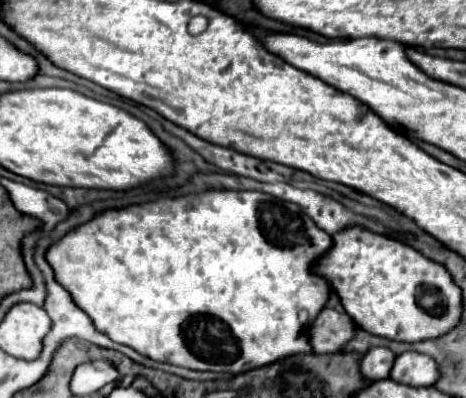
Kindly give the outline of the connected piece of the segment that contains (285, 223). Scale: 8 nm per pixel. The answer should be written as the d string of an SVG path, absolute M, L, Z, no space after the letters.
M206 191L200 195L186 195L178 199L158 199L142 205L130 205L120 211L104 211L96 215L92 221L64 235L58 243L54 243L48 249L48 263L52 265L58 283L62 283L74 297L74 303L80 305L80 309L84 309L94 321L94 327L106 333L112 341L128 345L138 353L152 357L154 361L164 361L194 371L240 375L276 363L278 359L286 359L300 353L312 353L308 329L312 327L318 313L326 307L330 297L330 283L324 277L314 275L314 265L330 249L332 249L332 237L326 231L322 231L294 203L278 201L260 191Z

